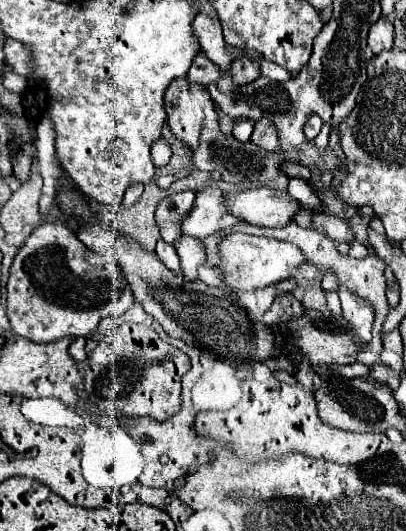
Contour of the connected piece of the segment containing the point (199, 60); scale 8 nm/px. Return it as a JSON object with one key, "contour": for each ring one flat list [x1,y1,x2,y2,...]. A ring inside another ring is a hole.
{"contour":[[200,53,194,57,194,61,192,61,190,69,188,69,188,75,186,75,186,79,190,83,200,83,200,85,210,85,218,77,220,77,218,65,214,65,212,61,208,61,206,55,200,55]]}

